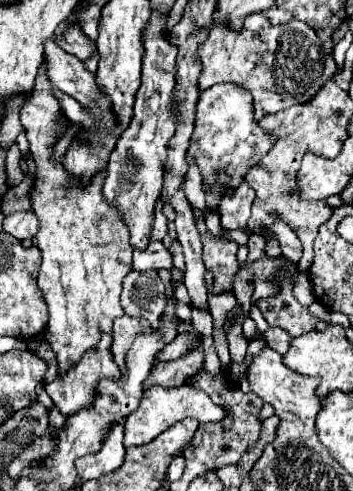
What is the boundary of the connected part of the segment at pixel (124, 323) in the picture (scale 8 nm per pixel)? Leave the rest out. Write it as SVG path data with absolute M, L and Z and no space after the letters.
M123 315L119 319L115 319L113 323L113 343L111 343L111 351L113 351L113 357L115 357L115 363L119 365L121 373L127 375L127 365L125 365L125 357L127 357L127 351L131 349L133 341L137 335L141 333L151 333L151 325L147 321L139 321L135 317L129 317L129 315Z

